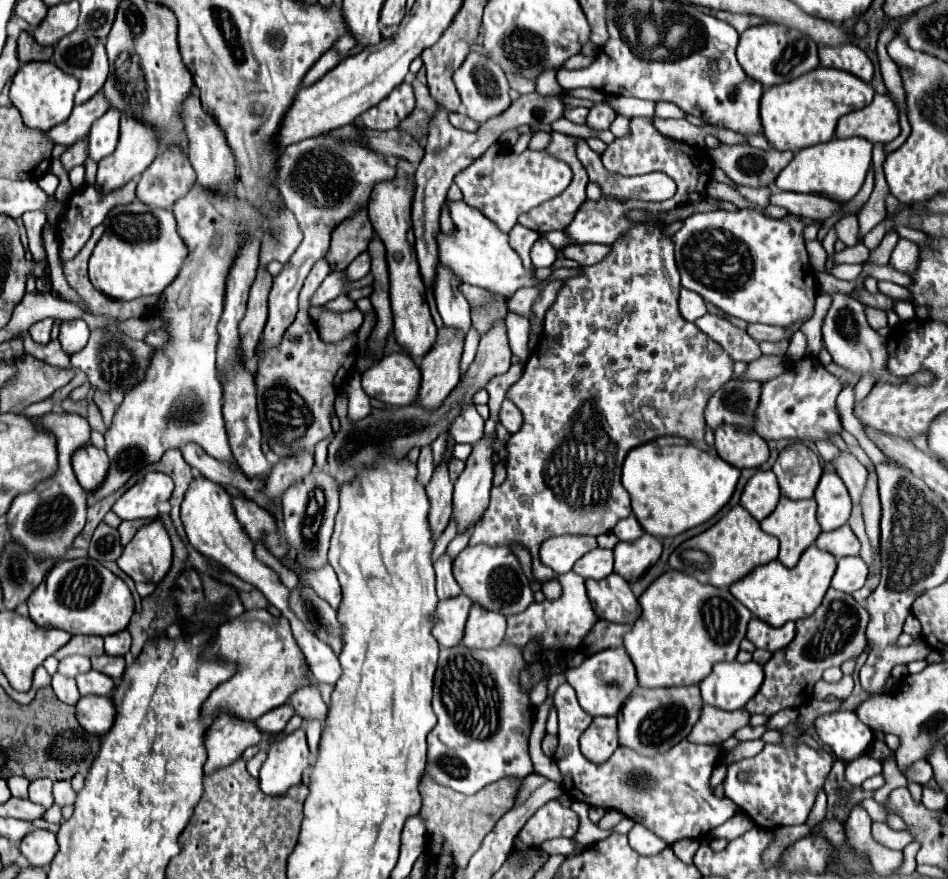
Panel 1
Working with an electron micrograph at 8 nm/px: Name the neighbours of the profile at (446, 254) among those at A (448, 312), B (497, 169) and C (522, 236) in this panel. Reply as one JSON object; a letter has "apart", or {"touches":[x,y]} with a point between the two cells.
{"A":{"touches":[451,271]},"B":{"touches":[485,216]},"C":{"touches":[518,255]}}

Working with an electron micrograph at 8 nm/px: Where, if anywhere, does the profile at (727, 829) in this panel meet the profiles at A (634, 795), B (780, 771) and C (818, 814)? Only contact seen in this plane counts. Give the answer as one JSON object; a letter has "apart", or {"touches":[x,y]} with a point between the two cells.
{"A":{"touches":[719,825]},"B":{"touches":[749,818]},"C":"apart"}

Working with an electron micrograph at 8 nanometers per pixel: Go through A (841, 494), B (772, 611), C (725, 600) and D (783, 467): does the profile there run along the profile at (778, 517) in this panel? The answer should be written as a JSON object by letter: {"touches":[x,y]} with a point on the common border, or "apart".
{"A":{"touches":[816,515]},"B":{"touches":[797,561]},"C":"apart","D":{"touches":[796,499]}}

